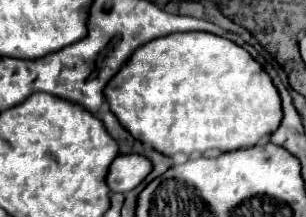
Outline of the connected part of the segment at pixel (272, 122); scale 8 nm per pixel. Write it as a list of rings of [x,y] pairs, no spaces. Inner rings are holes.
[[[172,33],[152,39],[138,47],[134,55],[104,87],[104,97],[120,125],[138,141],[152,145],[158,153],[204,153],[208,149],[234,151],[246,149],[268,137],[282,121],[282,105],[268,73],[250,57],[250,53],[230,39],[212,33]]]

